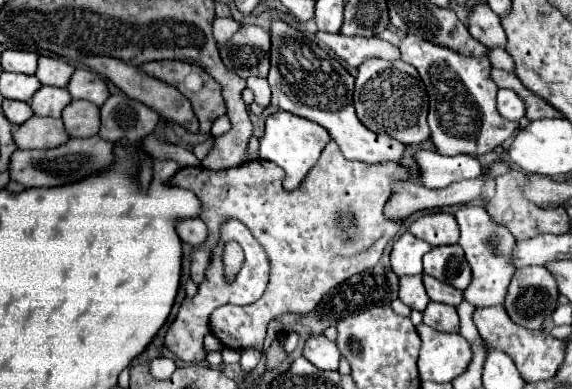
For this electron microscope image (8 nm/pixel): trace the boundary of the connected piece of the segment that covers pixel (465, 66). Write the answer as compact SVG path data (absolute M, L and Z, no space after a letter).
M405 36L399 44L401 50L401 60L409 62L417 68L425 88L427 88L427 96L429 96L429 128L431 128L431 136L429 140L433 142L433 146L447 156L455 156L455 154L471 154L471 156L481 156L493 150L493 146L501 146L517 128L519 122L511 122L505 120L497 108L495 108L495 94L497 94L497 86L491 80L491 62L487 58L477 58L477 56L463 56L459 52L453 52L451 48L443 48L439 44L431 44L427 40L419 40L417 36Z

